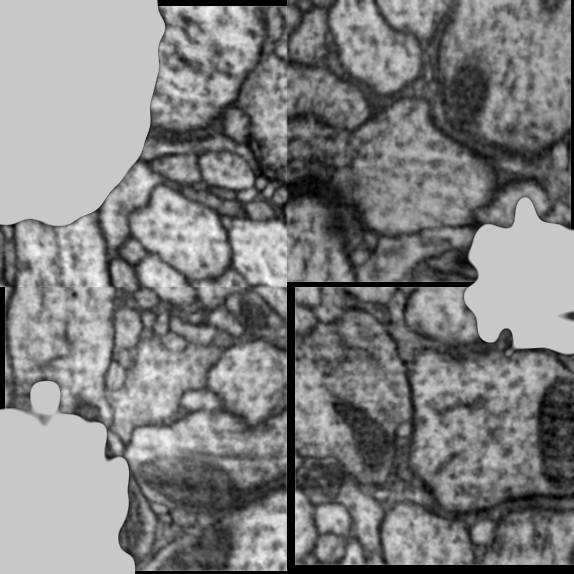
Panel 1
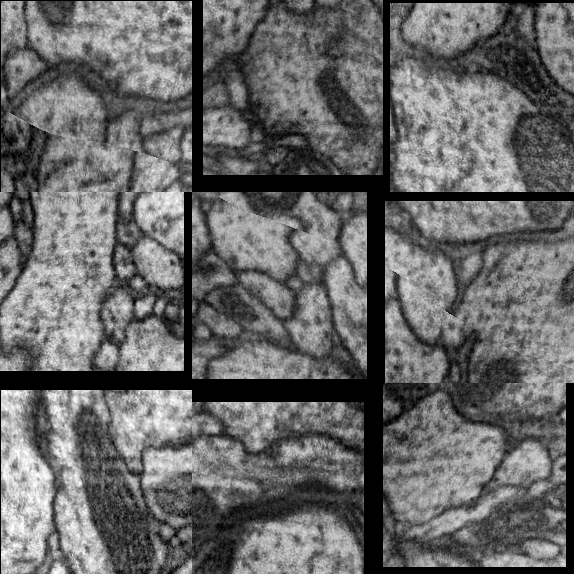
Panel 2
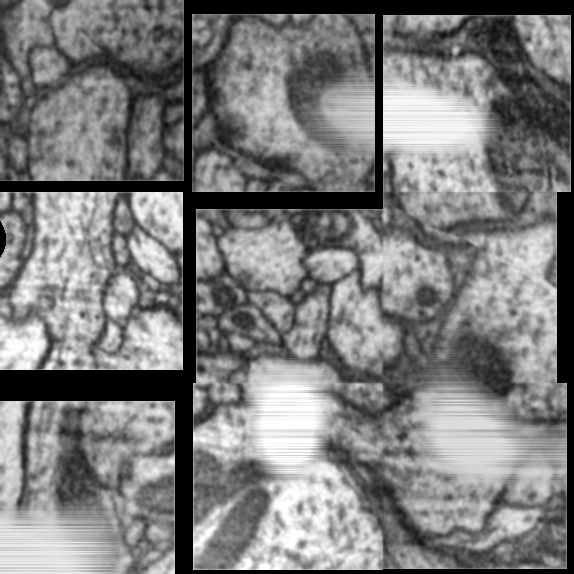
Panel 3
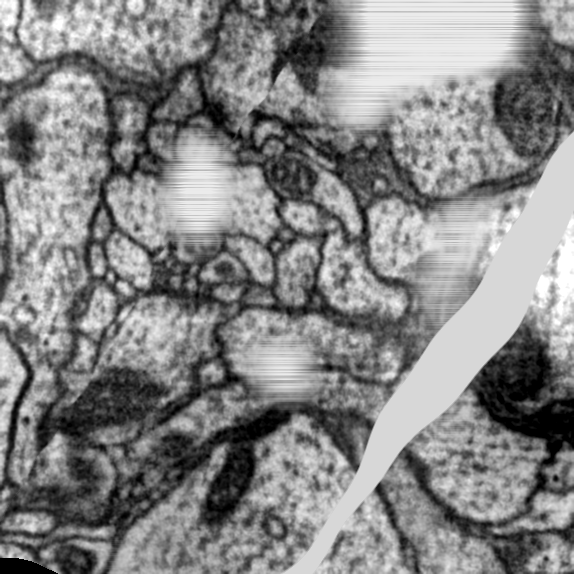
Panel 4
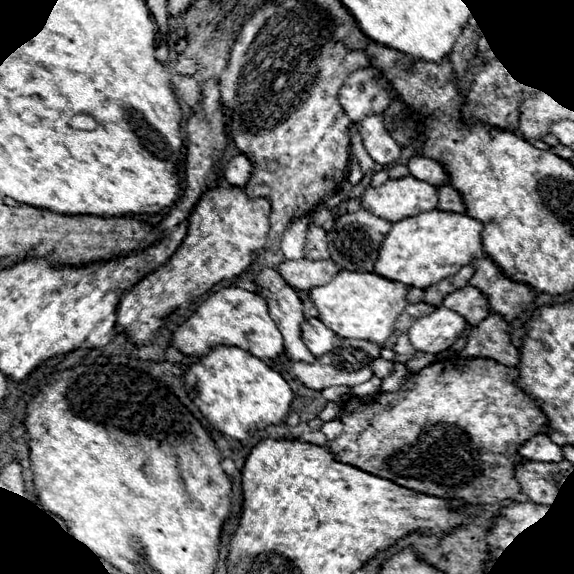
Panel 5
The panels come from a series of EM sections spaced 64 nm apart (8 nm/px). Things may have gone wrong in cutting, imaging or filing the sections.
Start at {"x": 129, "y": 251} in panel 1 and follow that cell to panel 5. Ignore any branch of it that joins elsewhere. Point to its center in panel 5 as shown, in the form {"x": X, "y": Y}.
{"x": 450, "y": 200}

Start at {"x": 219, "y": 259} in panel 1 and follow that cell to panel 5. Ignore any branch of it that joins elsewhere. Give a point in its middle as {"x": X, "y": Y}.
{"x": 422, "y": 250}

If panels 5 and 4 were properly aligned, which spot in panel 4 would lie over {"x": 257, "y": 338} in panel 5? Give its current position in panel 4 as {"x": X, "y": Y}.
{"x": 349, "y": 251}

